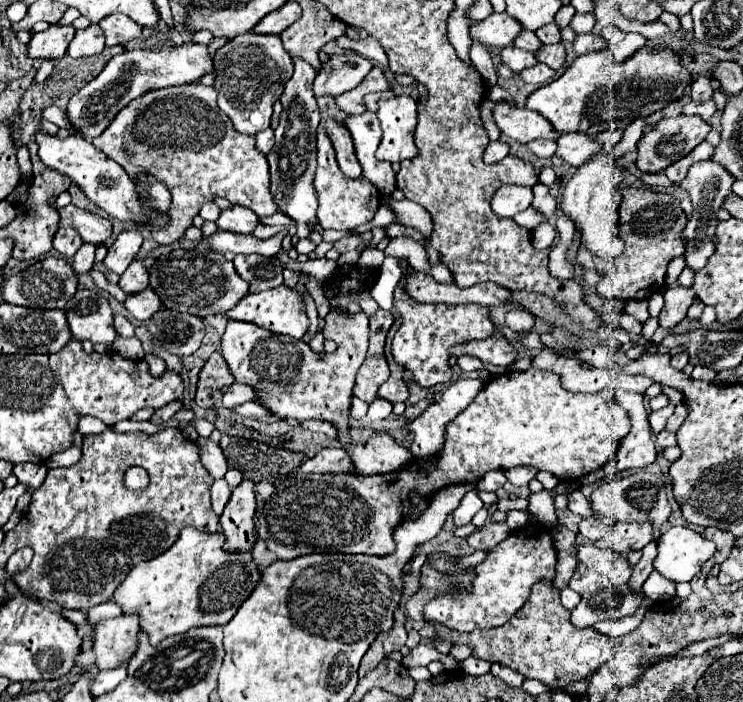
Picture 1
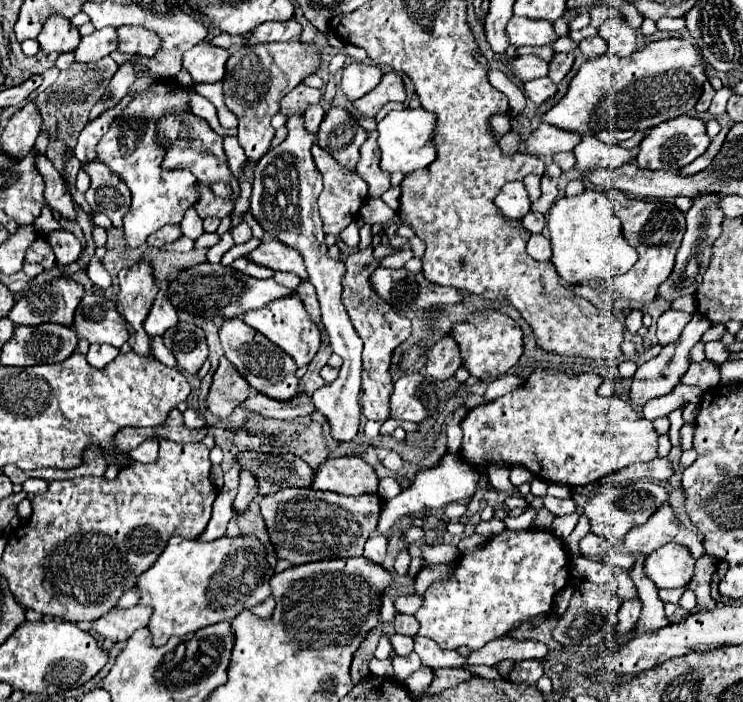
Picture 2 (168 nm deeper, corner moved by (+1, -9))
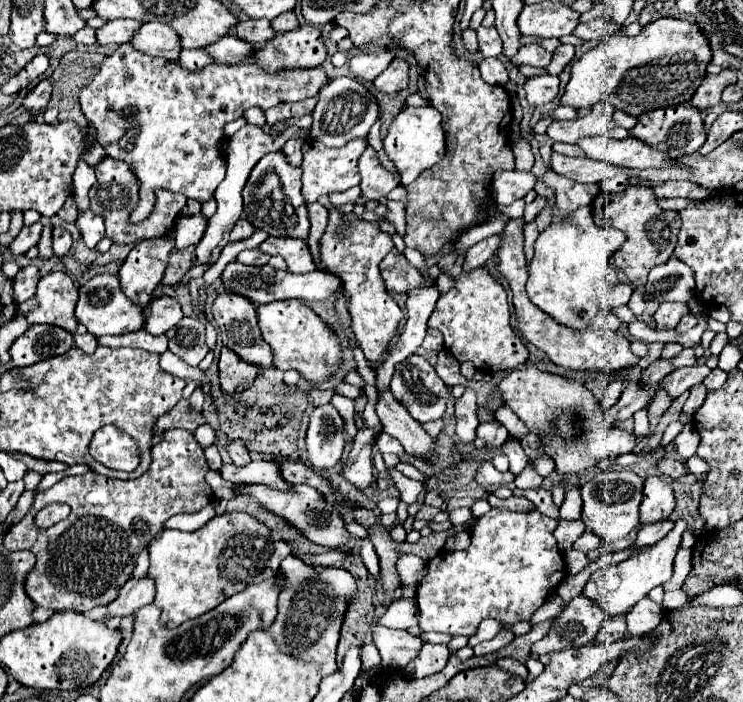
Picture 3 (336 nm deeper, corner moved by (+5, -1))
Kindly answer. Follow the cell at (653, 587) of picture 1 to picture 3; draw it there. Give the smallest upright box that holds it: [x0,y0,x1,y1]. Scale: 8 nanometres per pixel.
[664,547,692,591]

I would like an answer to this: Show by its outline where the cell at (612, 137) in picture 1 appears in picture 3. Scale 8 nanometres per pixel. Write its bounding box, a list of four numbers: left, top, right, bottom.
[613,110,637,130]

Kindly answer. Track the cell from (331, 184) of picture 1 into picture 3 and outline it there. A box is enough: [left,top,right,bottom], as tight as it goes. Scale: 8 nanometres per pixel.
[302,137,368,201]

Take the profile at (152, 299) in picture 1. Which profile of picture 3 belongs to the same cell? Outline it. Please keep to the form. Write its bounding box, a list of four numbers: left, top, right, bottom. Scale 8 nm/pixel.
[146,297,182,335]

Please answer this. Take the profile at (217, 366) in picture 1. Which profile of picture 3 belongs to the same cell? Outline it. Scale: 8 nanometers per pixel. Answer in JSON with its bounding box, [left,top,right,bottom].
[218,347,258,393]

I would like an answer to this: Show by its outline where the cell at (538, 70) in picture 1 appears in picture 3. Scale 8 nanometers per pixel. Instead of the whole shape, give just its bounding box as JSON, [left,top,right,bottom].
[526,75,560,107]

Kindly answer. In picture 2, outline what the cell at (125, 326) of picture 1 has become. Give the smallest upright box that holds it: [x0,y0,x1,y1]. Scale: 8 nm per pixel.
[87,256,112,289]

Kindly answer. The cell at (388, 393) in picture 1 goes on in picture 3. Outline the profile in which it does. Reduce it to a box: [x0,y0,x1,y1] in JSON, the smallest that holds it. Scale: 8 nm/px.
[390,355,450,423]

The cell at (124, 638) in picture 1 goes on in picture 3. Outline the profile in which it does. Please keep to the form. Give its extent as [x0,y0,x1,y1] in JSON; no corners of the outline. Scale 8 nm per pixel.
[108,577,154,617]

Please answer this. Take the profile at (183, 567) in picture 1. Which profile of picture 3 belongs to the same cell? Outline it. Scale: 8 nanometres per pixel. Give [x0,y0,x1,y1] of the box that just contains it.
[148,511,292,629]

